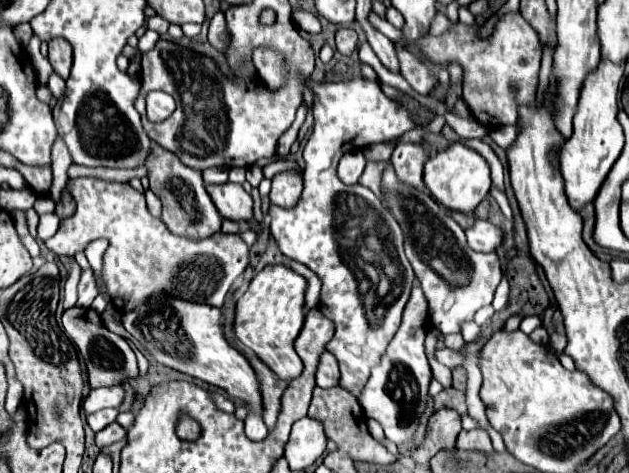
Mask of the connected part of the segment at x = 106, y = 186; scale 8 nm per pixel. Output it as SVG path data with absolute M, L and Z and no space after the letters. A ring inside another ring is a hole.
M77 178L77 180L69 180L69 190L73 192L77 200L77 212L75 216L61 222L59 232L53 238L49 238L45 246L57 256L65 256L65 254L73 256L77 252L83 252L89 242L97 238L107 238L109 246L103 254L103 280L111 296L111 302L121 314L127 314L135 310L137 306L141 306L143 302L147 302L157 290L163 290L171 298L181 298L181 300L221 308L233 282L249 264L249 248L241 240L239 234L217 232L203 240L189 240L189 238L171 234L159 218L153 218L147 212L145 196L133 190L129 182L111 182L111 180L101 180L101 178Z

